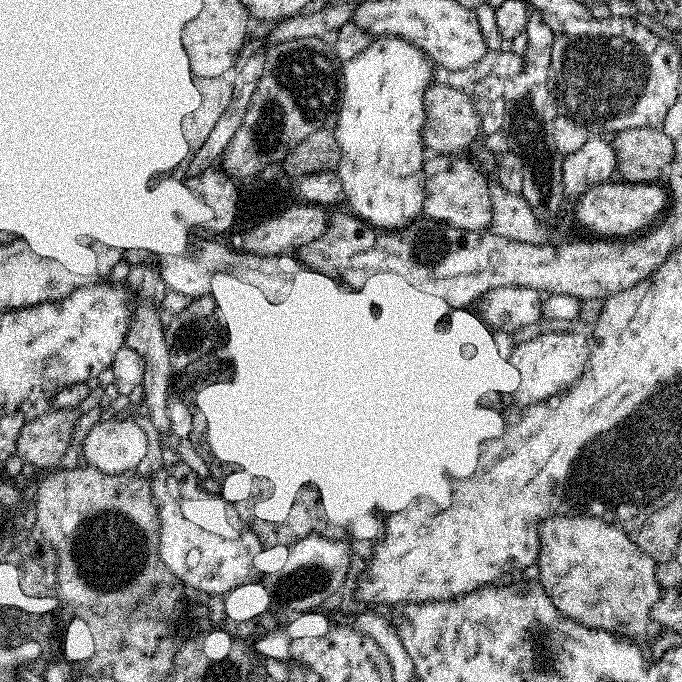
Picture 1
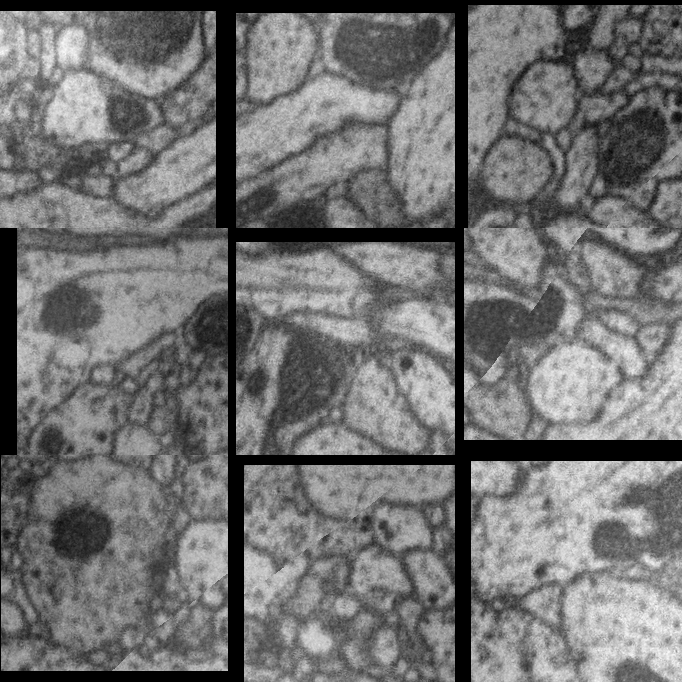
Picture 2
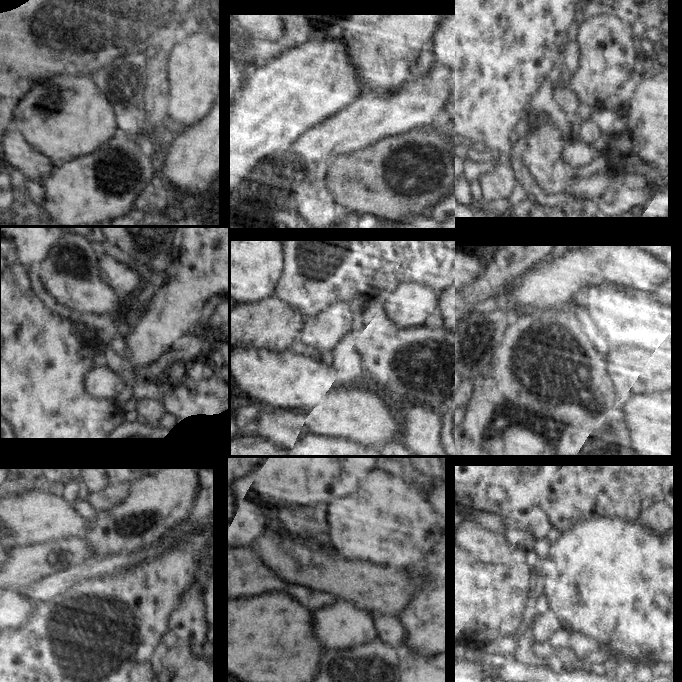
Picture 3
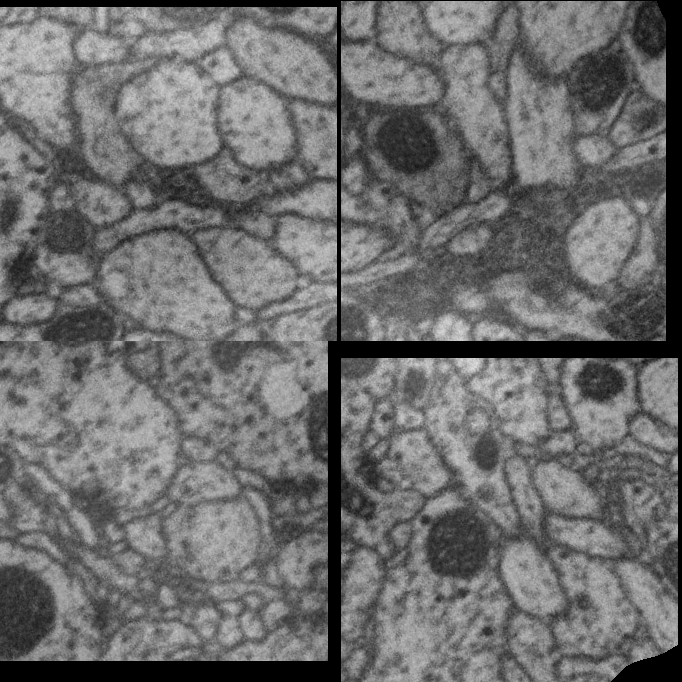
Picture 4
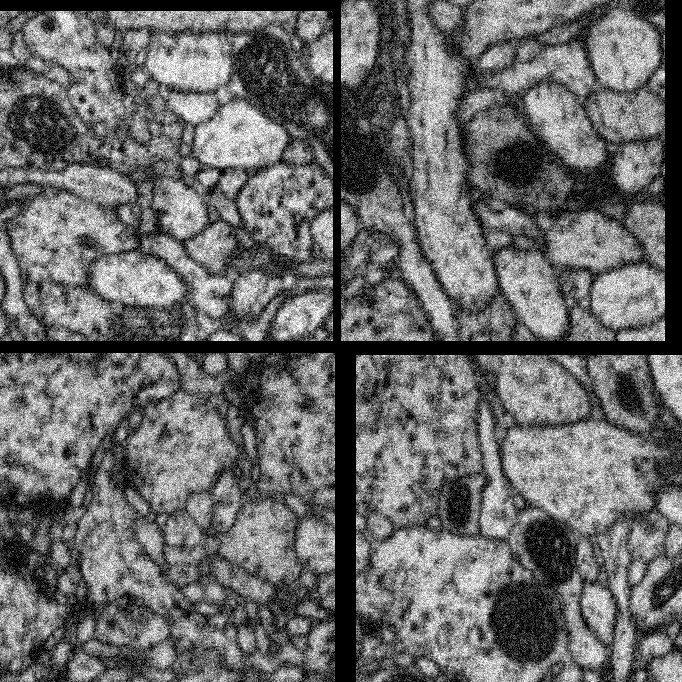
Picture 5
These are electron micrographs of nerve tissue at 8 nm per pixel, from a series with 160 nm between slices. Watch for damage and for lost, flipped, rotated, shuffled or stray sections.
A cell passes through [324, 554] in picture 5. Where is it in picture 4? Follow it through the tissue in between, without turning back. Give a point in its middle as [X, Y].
[196, 481]

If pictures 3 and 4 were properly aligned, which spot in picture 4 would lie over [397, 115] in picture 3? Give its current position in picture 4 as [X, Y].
[467, 124]

